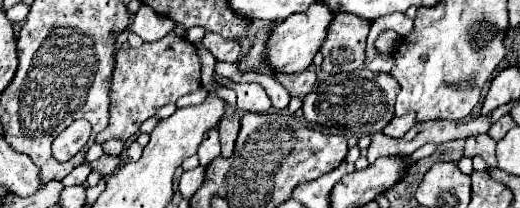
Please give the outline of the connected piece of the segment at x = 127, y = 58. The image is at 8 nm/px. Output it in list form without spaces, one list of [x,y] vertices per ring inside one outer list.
[[[167,33],[155,43],[143,43],[137,49],[119,49],[109,91],[109,125],[97,135],[97,143],[107,139],[131,139],[139,133],[143,121],[153,117],[159,107],[175,103],[179,97],[195,91],[201,83],[201,61],[195,45],[175,33]]]

